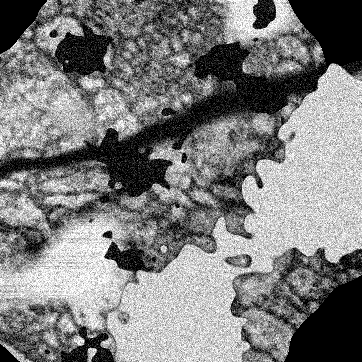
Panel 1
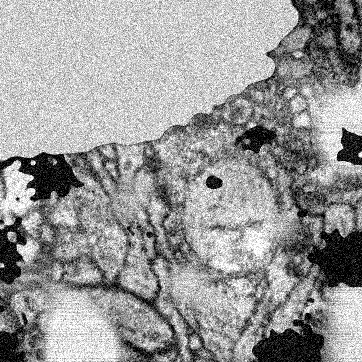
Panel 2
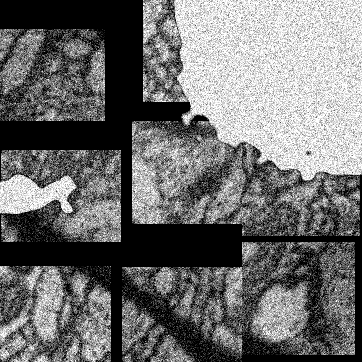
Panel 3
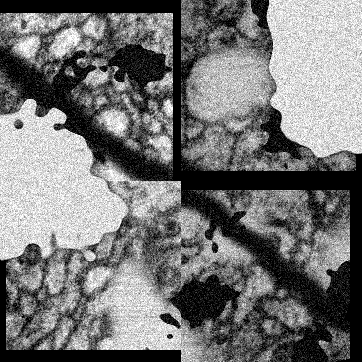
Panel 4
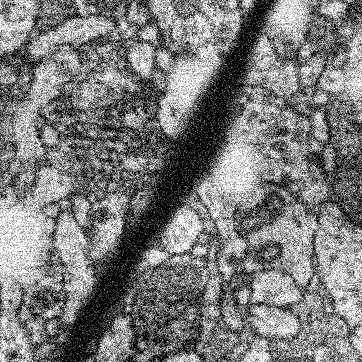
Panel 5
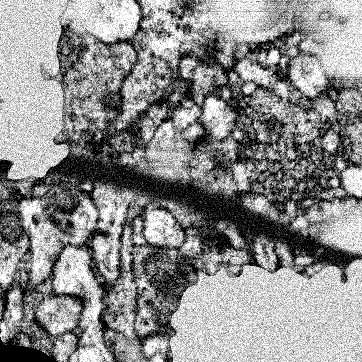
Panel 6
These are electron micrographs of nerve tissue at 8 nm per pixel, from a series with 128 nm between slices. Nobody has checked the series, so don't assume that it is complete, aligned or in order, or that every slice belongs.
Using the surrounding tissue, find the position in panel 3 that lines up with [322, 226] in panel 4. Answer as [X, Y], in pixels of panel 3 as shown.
[345, 197]

